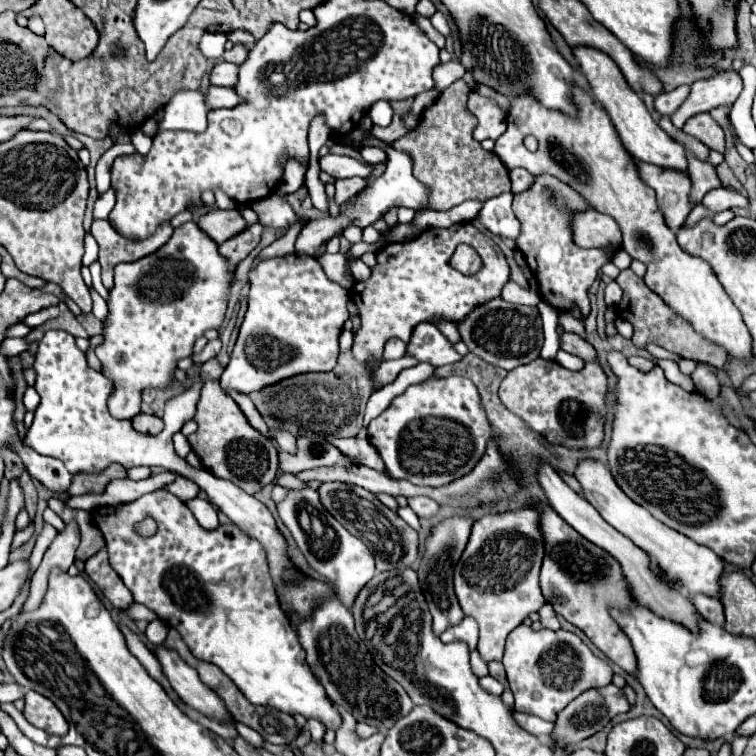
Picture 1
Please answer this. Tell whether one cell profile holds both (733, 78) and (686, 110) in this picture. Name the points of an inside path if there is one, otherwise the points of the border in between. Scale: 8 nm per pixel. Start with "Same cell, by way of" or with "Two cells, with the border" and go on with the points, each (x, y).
Same cell, by way of (728, 89)

